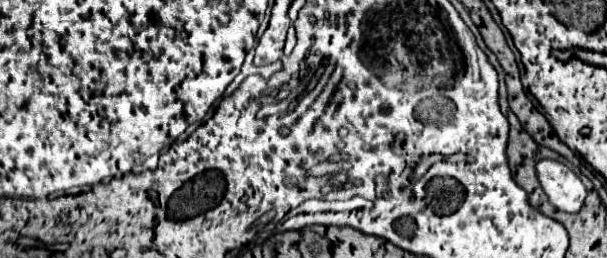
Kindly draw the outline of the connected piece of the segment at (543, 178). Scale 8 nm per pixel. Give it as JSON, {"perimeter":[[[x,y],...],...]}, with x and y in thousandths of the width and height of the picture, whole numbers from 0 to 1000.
{"perimeter":[[[895,616],[891,632],[885,632],[885,678],[904,779],[918,810],[951,826],[960,802],[967,733],[960,702],[931,632]]]}

